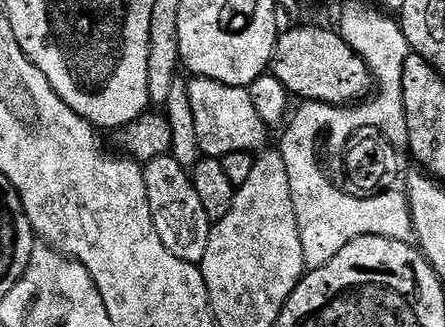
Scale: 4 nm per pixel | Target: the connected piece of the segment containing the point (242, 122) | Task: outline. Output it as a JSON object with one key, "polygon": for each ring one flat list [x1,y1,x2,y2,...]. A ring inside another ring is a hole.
{"polygon":[[194,76,189,79,187,90,193,119,196,120,196,140,205,157,222,159,226,154,234,154,237,150,257,151,257,146,268,134,268,128,260,120,247,87,229,86,211,78]]}

